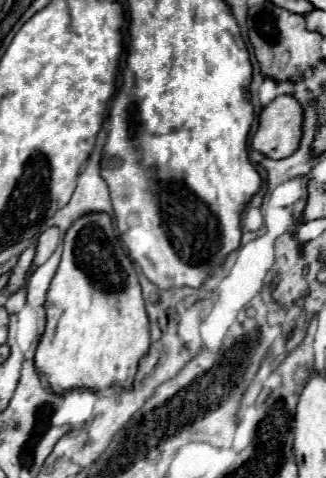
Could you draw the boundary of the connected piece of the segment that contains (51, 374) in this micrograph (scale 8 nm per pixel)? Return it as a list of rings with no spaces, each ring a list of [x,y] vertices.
[[[85,214],[65,232],[61,262],[47,290],[43,308],[47,326],[37,346],[35,364],[37,372],[53,392],[63,394],[75,388],[101,390],[109,386],[131,388],[139,360],[149,350],[149,318],[133,262],[115,238],[109,214]]]

